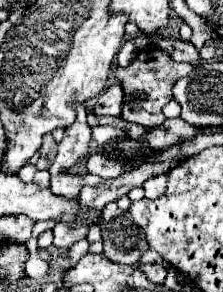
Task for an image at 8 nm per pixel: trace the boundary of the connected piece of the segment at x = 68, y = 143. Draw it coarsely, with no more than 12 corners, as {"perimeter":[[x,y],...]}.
{"perimeter":[[75,102],[77,118],[65,128],[51,176],[73,168],[87,154],[91,128],[87,102]]}

